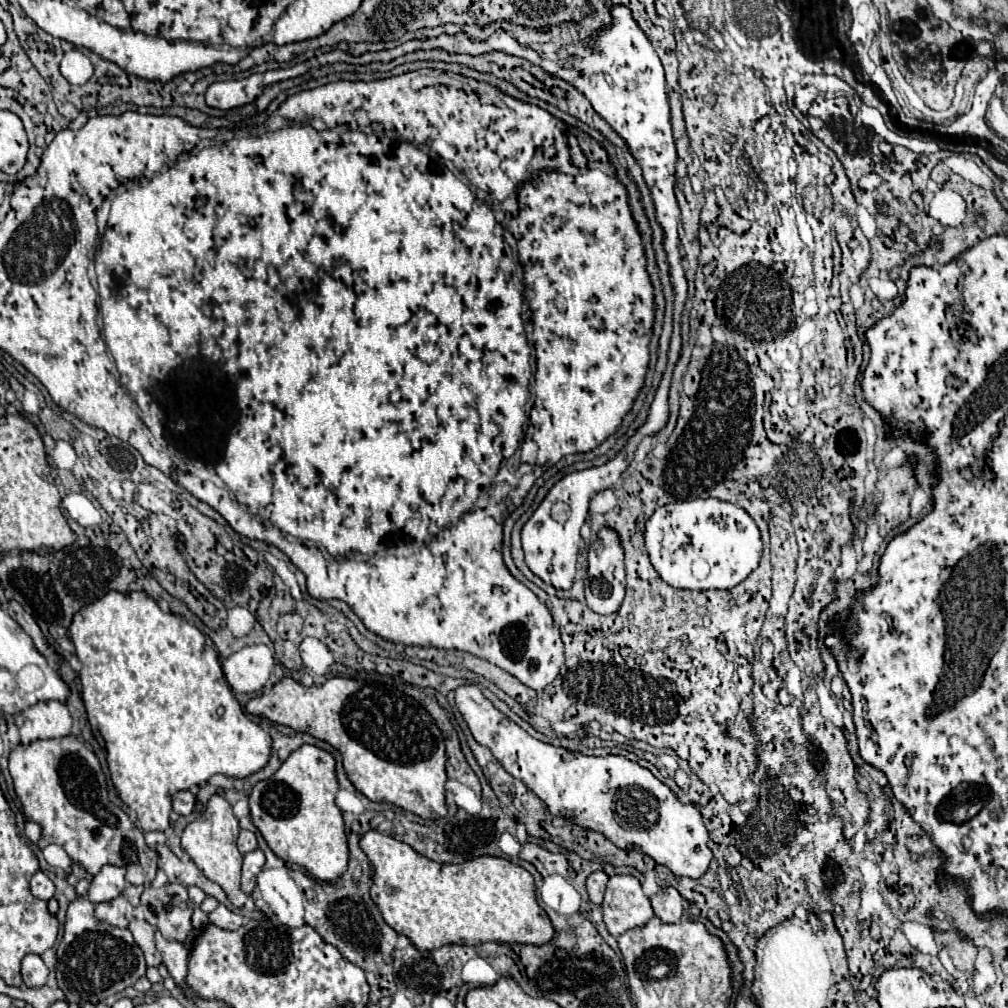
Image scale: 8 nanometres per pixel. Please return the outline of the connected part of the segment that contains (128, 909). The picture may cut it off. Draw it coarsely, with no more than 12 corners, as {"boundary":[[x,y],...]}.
{"boundary":[[124,896],[96,904],[96,918],[126,928],[134,908]]}

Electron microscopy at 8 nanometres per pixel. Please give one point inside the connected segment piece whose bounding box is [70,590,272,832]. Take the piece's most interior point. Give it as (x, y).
(152, 687)

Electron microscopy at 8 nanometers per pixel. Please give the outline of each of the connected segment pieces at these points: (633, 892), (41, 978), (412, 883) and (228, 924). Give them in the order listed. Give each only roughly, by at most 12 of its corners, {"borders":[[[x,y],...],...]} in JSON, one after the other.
{"borders":[[[612,876],[602,904],[612,936],[654,916],[634,876]],[[38,954],[22,960],[22,978],[30,988],[44,986],[48,966]],[[366,832],[374,904],[422,952],[554,936],[532,874]],[[218,906],[210,914],[210,922],[236,930],[242,926],[242,916],[226,906]]]}

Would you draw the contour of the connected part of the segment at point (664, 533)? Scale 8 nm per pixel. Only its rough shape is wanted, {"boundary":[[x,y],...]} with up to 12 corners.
{"boundary":[[716,498],[646,522],[672,588],[734,588],[758,568],[752,516]]}

